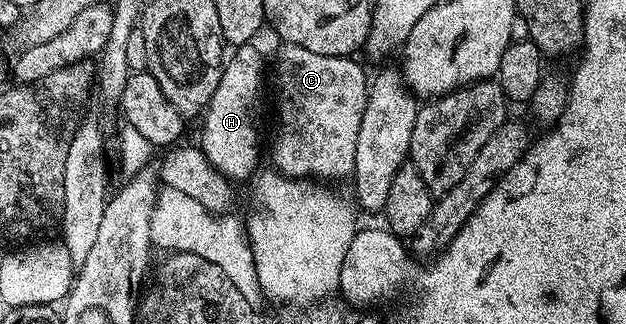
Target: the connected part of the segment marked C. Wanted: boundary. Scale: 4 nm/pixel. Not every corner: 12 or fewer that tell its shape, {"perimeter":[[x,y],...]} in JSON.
{"perimeter":[[284,43],[271,166],[347,180],[369,76]]}

